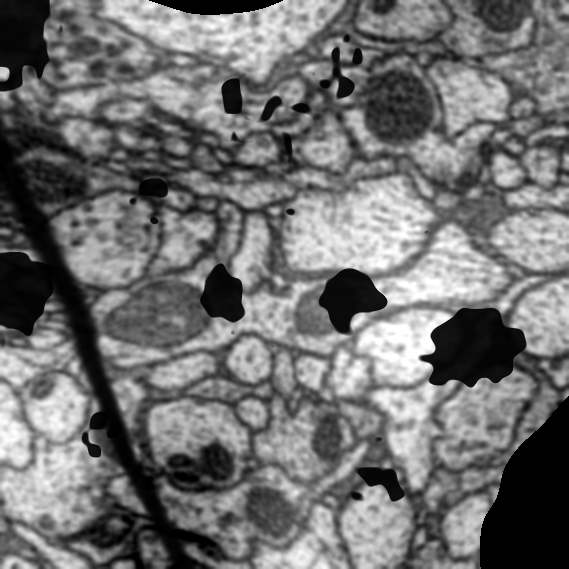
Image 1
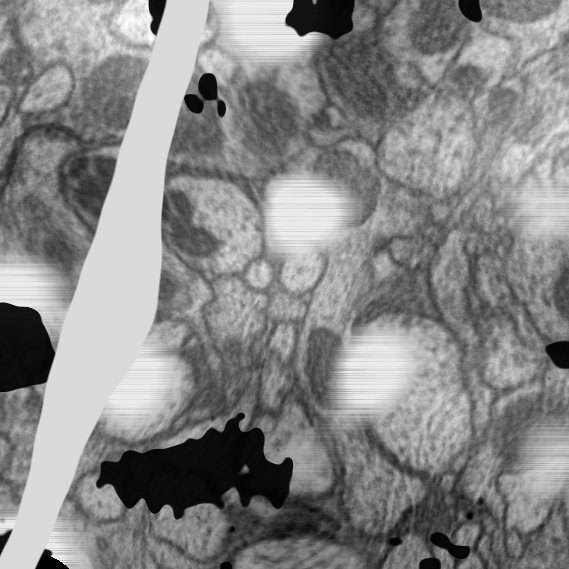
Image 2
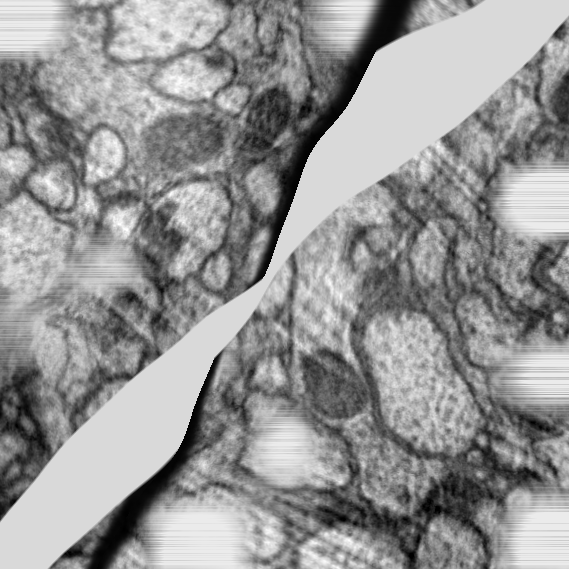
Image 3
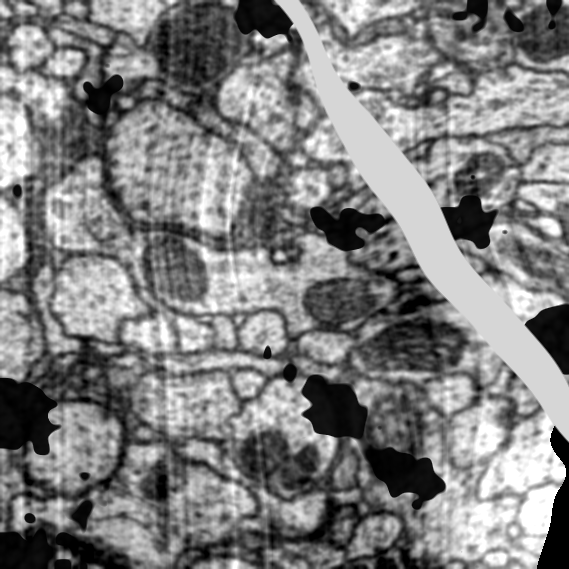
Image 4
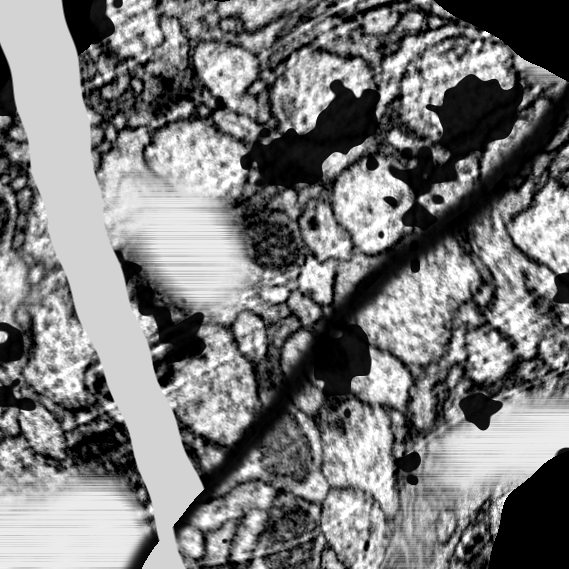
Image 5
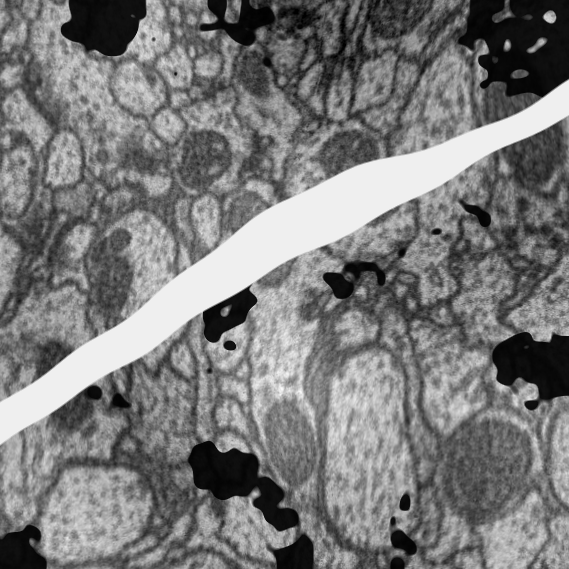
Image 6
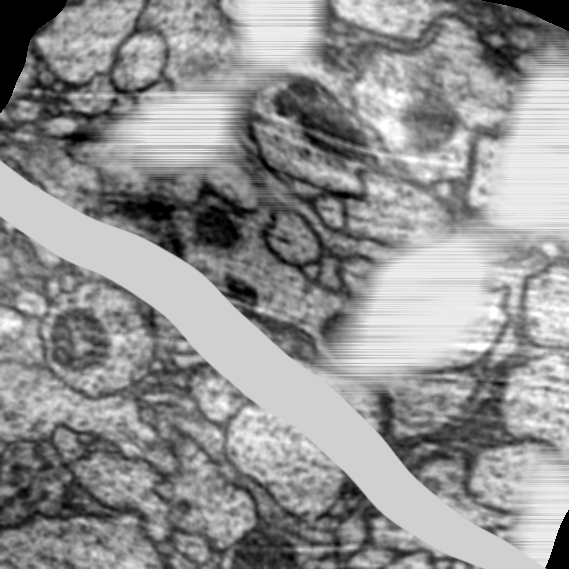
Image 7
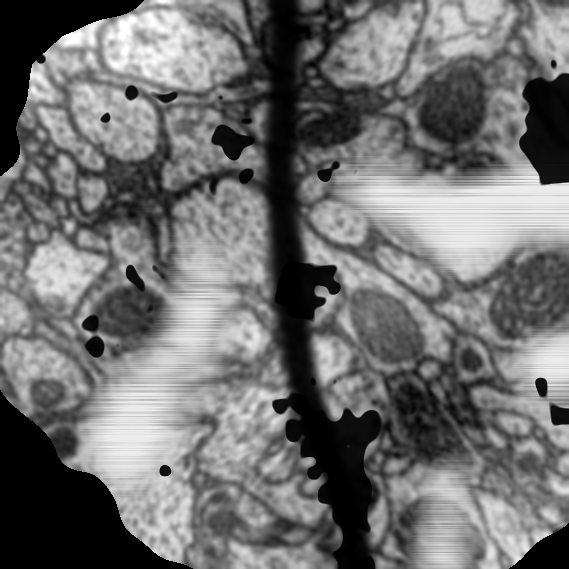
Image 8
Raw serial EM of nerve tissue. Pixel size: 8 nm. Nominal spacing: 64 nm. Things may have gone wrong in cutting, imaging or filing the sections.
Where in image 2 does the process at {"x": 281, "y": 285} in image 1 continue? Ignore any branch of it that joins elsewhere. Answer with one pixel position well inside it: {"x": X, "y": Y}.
{"x": 374, "y": 295}

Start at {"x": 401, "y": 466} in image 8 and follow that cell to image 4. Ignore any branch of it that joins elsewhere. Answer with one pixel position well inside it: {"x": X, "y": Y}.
{"x": 549, "y": 226}

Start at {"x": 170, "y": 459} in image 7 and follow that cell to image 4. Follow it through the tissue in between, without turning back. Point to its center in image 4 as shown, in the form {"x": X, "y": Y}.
{"x": 306, "y": 116}

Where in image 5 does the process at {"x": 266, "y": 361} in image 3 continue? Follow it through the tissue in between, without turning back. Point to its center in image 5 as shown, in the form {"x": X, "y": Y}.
{"x": 314, "y": 280}

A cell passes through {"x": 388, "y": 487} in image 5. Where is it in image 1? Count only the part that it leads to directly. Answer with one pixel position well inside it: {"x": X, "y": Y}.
{"x": 187, "y": 231}

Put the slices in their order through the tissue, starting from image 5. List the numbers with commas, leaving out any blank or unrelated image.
5, 8, 1, 2, 3, 4, 6, 7

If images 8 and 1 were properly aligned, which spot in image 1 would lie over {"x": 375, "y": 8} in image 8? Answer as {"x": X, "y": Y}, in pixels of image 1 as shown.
{"x": 402, "y": 560}

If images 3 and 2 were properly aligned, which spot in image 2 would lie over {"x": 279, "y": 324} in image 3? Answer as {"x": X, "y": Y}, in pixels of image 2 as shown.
{"x": 301, "y": 299}

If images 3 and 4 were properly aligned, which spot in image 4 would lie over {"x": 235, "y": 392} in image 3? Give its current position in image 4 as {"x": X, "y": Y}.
{"x": 164, "y": 365}

